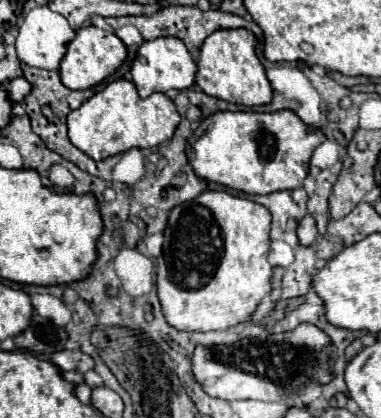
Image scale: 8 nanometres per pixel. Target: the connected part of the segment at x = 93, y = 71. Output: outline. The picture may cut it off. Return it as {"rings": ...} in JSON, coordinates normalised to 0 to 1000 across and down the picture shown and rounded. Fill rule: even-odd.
{"rings":[[[218,62],[202,72],[197,91],[186,96],[186,105],[176,110],[176,124],[160,144],[160,196],[186,211],[186,215],[223,215],[239,211],[260,196],[270,196],[281,182],[291,182],[318,148],[333,139],[333,115],[328,105],[302,86],[302,77],[281,77],[270,67],[255,62]]]}

